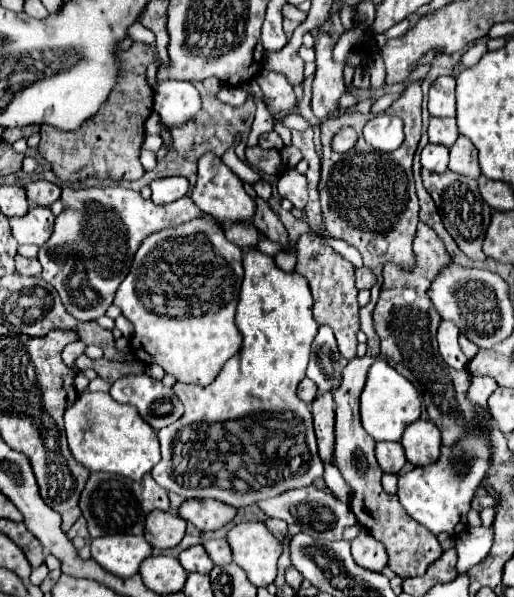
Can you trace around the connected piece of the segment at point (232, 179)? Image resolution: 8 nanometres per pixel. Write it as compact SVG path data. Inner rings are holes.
M210 152L198 160L198 182L190 198L202 212L214 216L218 222L248 222L256 214L256 202L246 194L240 178Z

